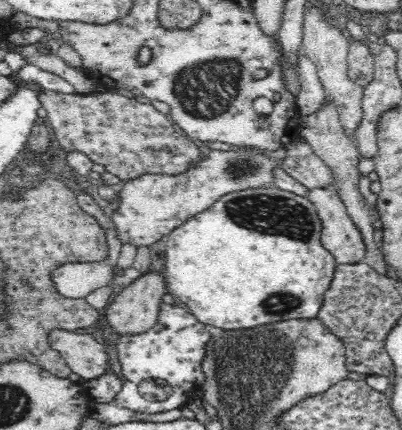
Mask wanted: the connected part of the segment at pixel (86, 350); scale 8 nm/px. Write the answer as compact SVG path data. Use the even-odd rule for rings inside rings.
M55 332L51 336L51 344L59 350L71 372L81 378L81 384L99 380L111 372L109 346L103 346L91 334Z

